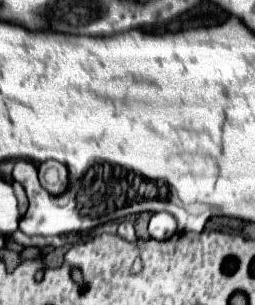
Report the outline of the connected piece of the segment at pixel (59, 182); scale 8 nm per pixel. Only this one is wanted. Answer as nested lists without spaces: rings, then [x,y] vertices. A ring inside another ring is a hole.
[[[44,161],[38,165],[38,179],[46,191],[52,195],[68,189],[68,171],[58,161]]]

